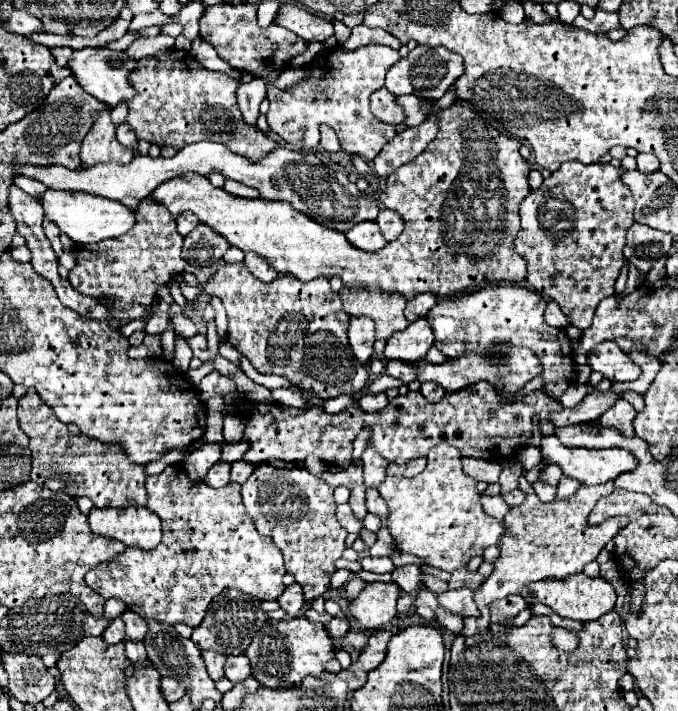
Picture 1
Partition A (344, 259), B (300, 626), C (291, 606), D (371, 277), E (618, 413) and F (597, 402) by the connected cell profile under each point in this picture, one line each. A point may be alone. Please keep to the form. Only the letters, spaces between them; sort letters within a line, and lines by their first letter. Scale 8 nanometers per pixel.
A D
B
C
E
F

